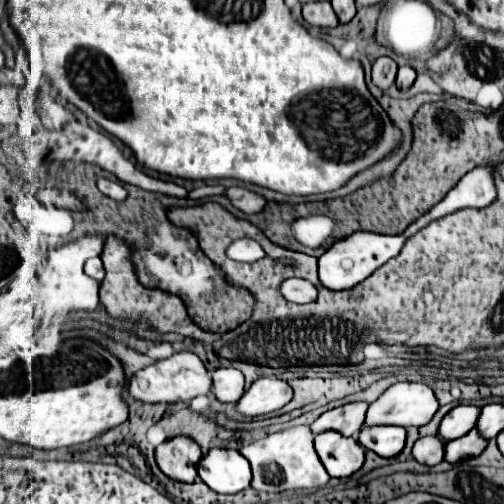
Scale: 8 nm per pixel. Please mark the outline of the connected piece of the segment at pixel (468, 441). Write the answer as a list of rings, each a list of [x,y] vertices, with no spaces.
[[[472,429],[464,437],[454,439],[454,441],[448,441],[444,445],[444,461],[458,463],[462,459],[476,457],[476,455],[480,455],[484,451],[484,447],[486,447],[486,439],[480,439],[478,431]]]

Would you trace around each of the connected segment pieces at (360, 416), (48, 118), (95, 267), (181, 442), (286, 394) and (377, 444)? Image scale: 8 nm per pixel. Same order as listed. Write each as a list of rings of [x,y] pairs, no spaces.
[[[348,403],[336,409],[330,409],[326,413],[322,413],[312,425],[310,431],[314,435],[324,433],[324,431],[338,431],[344,437],[352,437],[364,423],[364,415],[366,415],[368,403]]]
[[[38,97],[36,113],[38,113],[38,125],[44,129],[62,129],[64,125],[74,121],[74,115],[54,99]]]
[[[94,257],[94,259],[88,259],[86,267],[84,267],[84,273],[102,281],[104,279],[104,267],[102,267],[102,259],[100,257]]]
[[[174,437],[156,447],[156,463],[164,475],[180,483],[194,483],[198,477],[198,463],[202,459],[202,451],[192,439]]]
[[[260,377],[234,403],[234,409],[246,417],[260,417],[284,407],[290,399],[292,387],[288,383],[276,377]]]
[[[384,425],[384,427],[364,427],[360,431],[360,445],[378,453],[380,457],[396,457],[404,449],[406,429]]]

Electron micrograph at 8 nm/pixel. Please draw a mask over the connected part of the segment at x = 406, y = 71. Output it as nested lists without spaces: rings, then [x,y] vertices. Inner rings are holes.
[[[406,65],[406,67],[400,67],[395,84],[398,85],[398,89],[406,89],[406,87],[412,85],[414,77],[416,77],[416,71],[414,71],[412,67],[408,67],[408,65]]]

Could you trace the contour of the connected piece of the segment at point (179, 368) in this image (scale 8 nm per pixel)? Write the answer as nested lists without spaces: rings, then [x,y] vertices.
[[[190,351],[174,353],[166,359],[160,359],[140,371],[128,383],[128,395],[142,403],[174,403],[174,401],[190,401],[196,395],[210,393],[210,373],[204,369],[204,363]]]

